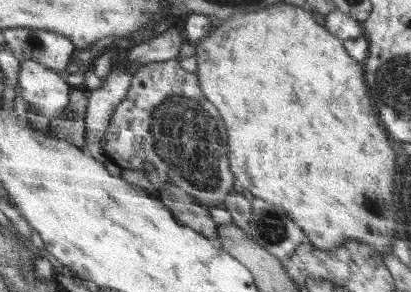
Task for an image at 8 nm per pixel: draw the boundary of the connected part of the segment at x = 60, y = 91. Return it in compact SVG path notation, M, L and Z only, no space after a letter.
M23 61L21 63L19 84L23 88L22 95L28 103L33 103L34 111L46 116L51 121L61 118L72 103L74 89L58 71L46 67L45 64L37 61Z

